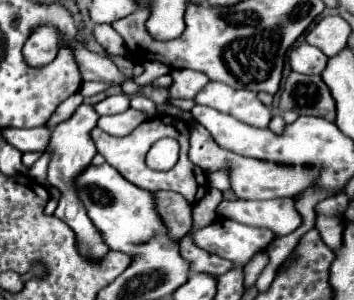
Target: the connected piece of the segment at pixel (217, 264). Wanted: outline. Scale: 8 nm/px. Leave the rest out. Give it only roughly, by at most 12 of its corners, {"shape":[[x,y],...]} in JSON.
{"shape":[[190,232],[182,238],[180,254],[192,274],[220,276],[232,262],[198,250]]}

